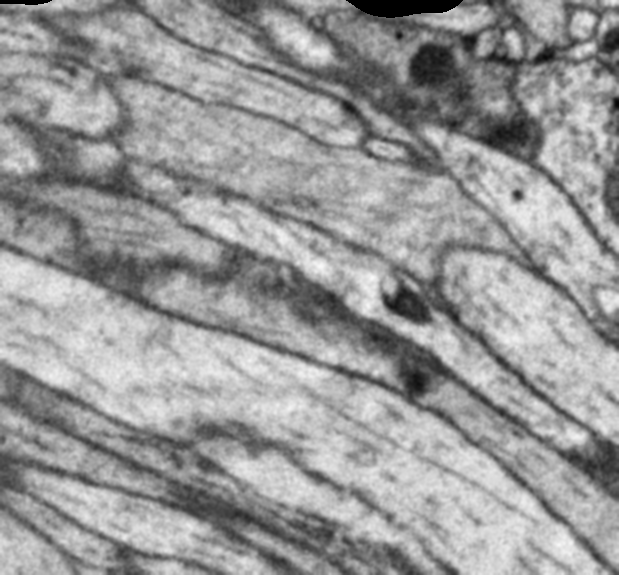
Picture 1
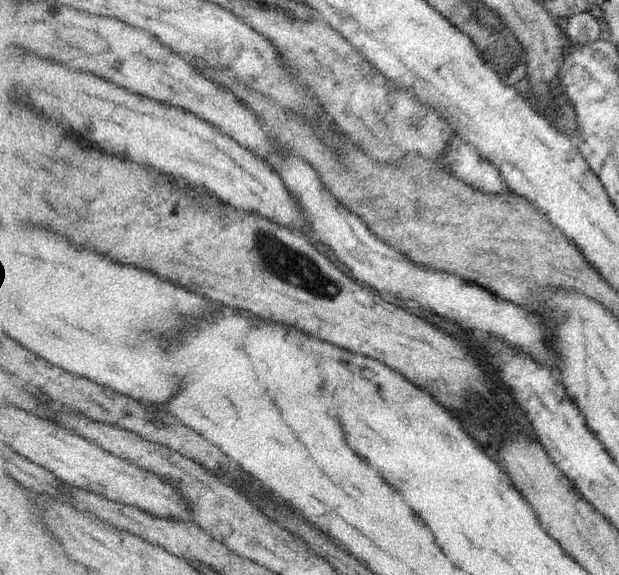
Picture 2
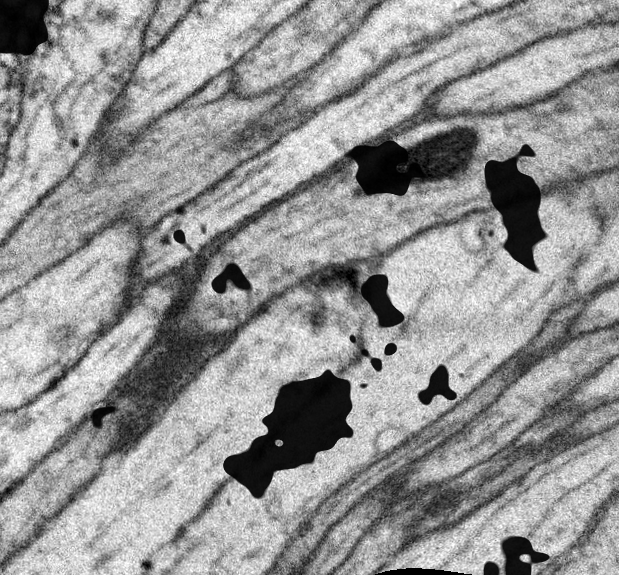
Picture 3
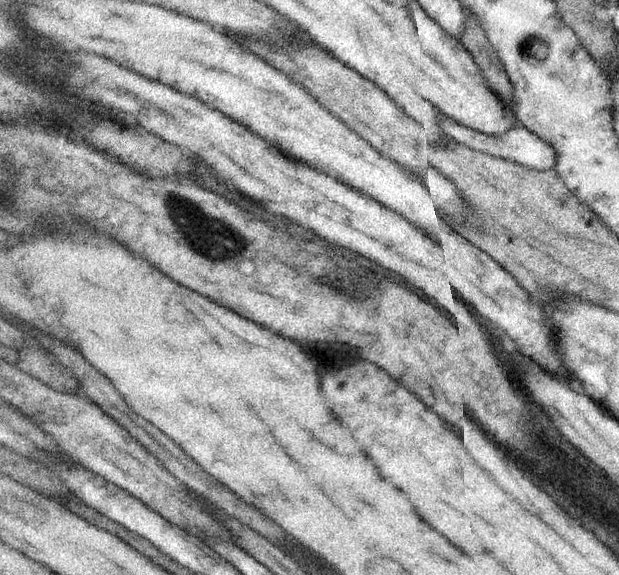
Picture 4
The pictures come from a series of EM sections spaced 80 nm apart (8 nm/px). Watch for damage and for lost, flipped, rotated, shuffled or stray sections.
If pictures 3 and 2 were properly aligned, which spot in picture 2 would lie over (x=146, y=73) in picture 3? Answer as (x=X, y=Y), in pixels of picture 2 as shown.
(x=569, y=161)

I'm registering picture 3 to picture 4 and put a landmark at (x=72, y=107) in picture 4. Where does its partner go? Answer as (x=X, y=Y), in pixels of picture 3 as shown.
(x=591, y=29)

